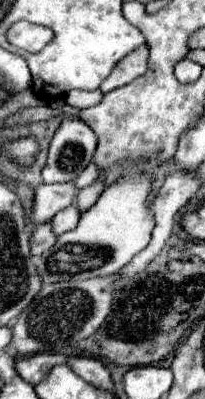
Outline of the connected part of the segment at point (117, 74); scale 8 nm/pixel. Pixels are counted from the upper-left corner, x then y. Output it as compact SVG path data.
M144 44L129 53L123 61L119 61L119 65L115 65L111 75L107 77L107 81L103 81L103 85L99 89L103 93L109 93L117 87L131 83L133 79L137 79L139 75L143 75L147 71L147 59L149 59L149 48Z

